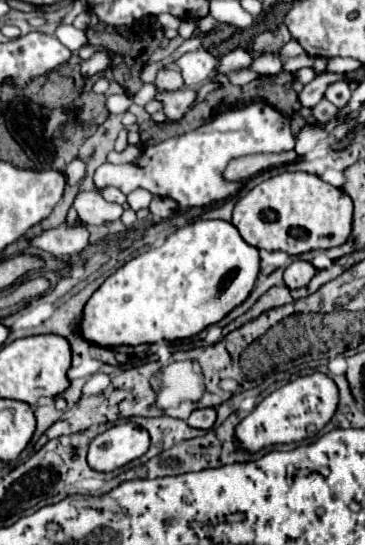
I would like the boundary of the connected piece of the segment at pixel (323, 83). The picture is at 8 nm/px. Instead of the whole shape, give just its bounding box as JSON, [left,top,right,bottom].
[300,73,346,107]

